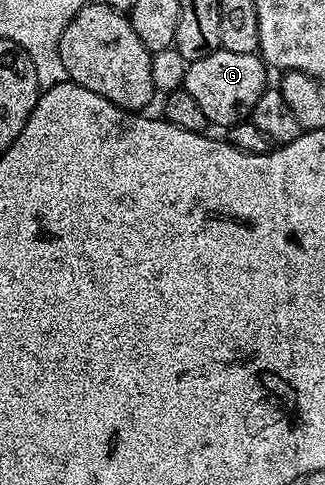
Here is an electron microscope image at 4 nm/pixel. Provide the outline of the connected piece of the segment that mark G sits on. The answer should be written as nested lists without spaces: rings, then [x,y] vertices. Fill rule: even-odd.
[[[224,50],[213,51],[208,57],[193,60],[186,69],[184,90],[192,93],[196,105],[200,105],[207,124],[214,123],[225,129],[233,123],[243,122],[268,89],[266,83],[268,68],[255,53],[228,53]]]

